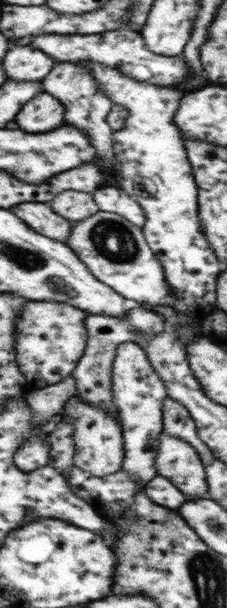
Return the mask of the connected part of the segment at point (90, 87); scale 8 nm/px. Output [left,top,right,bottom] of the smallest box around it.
[42,63,119,175]

